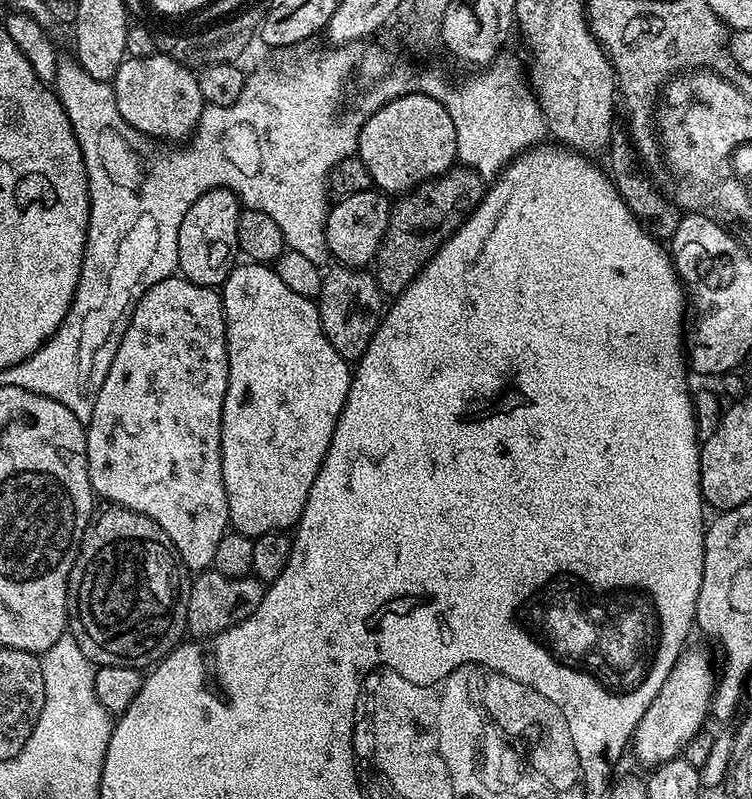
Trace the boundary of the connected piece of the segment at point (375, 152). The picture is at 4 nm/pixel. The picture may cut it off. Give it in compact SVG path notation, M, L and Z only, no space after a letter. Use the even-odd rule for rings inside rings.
M407 91L403 96L396 96L388 103L379 105L372 113L367 113L364 125L360 128L356 151L366 170L370 170L373 185L381 193L407 194L419 184L442 175L457 163L454 118L446 114L446 106L442 106L442 102L430 98L424 92Z

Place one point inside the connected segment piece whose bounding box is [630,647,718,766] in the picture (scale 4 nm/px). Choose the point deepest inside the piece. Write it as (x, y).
(680, 709)

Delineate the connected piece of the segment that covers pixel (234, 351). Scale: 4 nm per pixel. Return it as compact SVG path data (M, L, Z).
M255 262L237 263L230 275L224 279L222 299L224 301L224 318L228 322L228 329L226 330L228 385L222 406L220 453L222 454L222 478L228 499L228 518L235 531L242 533L243 536L253 538L271 532L292 530L300 522L300 515L306 506L306 498L310 494L310 486L314 486L314 478L318 478L318 470L326 458L326 450L330 446L336 423L344 409L344 403L348 397L348 387L352 381L350 364L349 361L340 357L338 350L334 350L334 346L330 346L330 342L322 330L317 301L308 300L302 294L294 294L294 290L290 290L290 286L286 286L286 282L282 282L279 271L275 267Z

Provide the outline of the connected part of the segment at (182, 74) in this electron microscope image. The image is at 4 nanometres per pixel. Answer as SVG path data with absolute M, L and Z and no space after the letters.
M157 54L146 58L128 56L122 66L118 66L118 74L110 83L118 102L118 112L134 126L134 130L160 142L184 142L195 133L206 107L196 78L193 69L182 66L174 58Z

